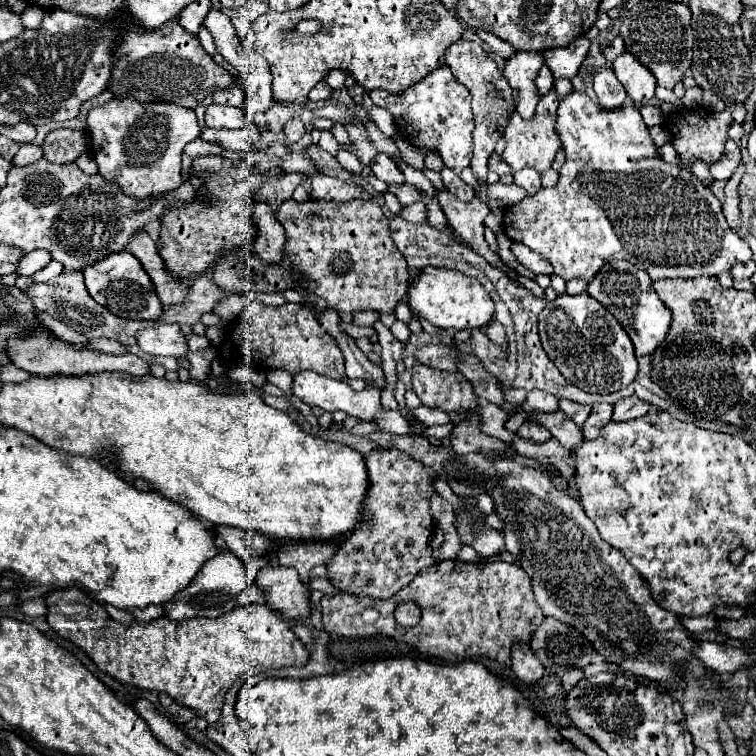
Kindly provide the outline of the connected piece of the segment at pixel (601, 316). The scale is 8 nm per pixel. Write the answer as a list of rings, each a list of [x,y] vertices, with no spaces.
[[[586,292],[578,296],[560,294],[548,302],[538,318],[540,342],[548,358],[558,366],[564,378],[584,392],[612,394],[626,388],[638,372],[636,354],[630,336],[618,320]]]

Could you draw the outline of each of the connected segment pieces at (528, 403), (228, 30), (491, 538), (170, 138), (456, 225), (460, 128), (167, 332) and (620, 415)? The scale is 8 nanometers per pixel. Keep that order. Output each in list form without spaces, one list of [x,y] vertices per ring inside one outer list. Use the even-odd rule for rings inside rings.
[[[534,390],[528,394],[528,398],[524,400],[522,408],[526,408],[526,412],[554,412],[558,410],[558,398],[552,394],[544,394],[542,390]]]
[[[212,10],[206,20],[204,26],[210,30],[210,34],[214,36],[214,44],[218,48],[218,52],[224,56],[224,60],[228,64],[232,64],[238,70],[240,76],[245,78],[246,63],[244,58],[247,55],[240,48],[240,40],[236,36],[236,30],[230,22],[230,18],[222,12]]]
[[[462,496],[462,504],[466,504],[464,510],[456,508],[454,510],[454,516],[456,516],[456,522],[454,522],[454,528],[456,528],[456,534],[462,542],[462,546],[472,546],[482,558],[492,558],[492,556],[498,556],[504,552],[504,534],[490,528],[486,522],[484,522],[484,512],[478,508],[478,500],[474,496]]]
[[[112,100],[88,114],[88,134],[98,162],[98,172],[120,186],[126,196],[150,198],[176,190],[182,184],[180,156],[188,142],[200,136],[194,110],[174,104],[138,104]]]
[[[436,188],[436,196],[438,196],[438,202],[440,202],[450,226],[454,228],[454,232],[460,234],[476,250],[476,254],[484,256],[490,264],[494,264],[496,268],[502,268],[508,276],[512,276],[516,280],[516,272],[512,268],[504,266],[484,240],[482,222],[490,214],[488,204],[482,202],[478,196],[472,198],[470,202],[462,202],[448,190],[438,190],[438,188]]]
[[[448,66],[434,70],[430,76],[426,76],[400,96],[390,96],[384,90],[374,90],[370,92],[370,100],[376,106],[386,108],[390,112],[390,116],[394,118],[394,126],[400,128],[398,130],[400,138],[410,142],[414,148],[440,154],[442,162],[456,174],[460,174],[466,166],[470,166],[472,130],[474,130],[470,92],[466,86],[454,80]]]
[[[158,324],[152,328],[144,328],[136,336],[142,352],[152,356],[186,356],[186,340],[180,332],[178,324]]]
[[[630,396],[630,398],[618,400],[618,402],[614,404],[612,422],[628,422],[628,420],[634,420],[634,418],[644,416],[648,410],[650,410],[650,404],[638,400],[636,396]]]

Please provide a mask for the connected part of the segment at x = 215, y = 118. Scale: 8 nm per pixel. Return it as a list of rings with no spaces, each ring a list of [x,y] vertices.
[[[212,104],[206,110],[208,128],[246,128],[248,124],[250,124],[250,120],[242,114],[240,108]]]

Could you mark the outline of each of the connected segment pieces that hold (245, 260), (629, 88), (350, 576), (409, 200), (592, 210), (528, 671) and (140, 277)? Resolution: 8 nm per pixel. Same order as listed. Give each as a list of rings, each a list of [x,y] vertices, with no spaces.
[[[362,198],[350,202],[284,200],[276,210],[276,218],[286,230],[282,260],[278,264],[262,262],[252,244],[226,250],[210,266],[218,288],[228,294],[284,292],[298,282],[322,296],[330,308],[346,314],[358,310],[394,312],[394,306],[406,298],[406,260],[390,238],[388,220],[378,202]]]
[[[628,52],[620,54],[614,62],[612,62],[614,74],[620,80],[620,84],[624,86],[626,94],[638,104],[648,104],[654,96],[654,88],[656,88],[656,80],[652,76],[652,72],[648,68],[644,68],[642,64],[638,64],[636,60],[632,60],[632,56]]]
[[[400,450],[370,452],[366,468],[370,486],[364,500],[362,524],[338,546],[326,568],[328,580],[340,592],[386,600],[410,584],[418,570],[436,562],[430,548],[434,522],[428,514],[430,496],[436,492],[430,480],[434,472]]]
[[[388,184],[388,191],[394,194],[403,205],[410,205],[422,200],[422,192],[417,187],[408,184]]]
[[[572,90],[564,100],[560,100],[558,112],[556,112],[556,126],[554,130],[558,132],[560,140],[562,140],[562,148],[566,152],[566,162],[560,168],[560,180],[556,186],[552,188],[540,188],[534,196],[526,196],[522,202],[506,206],[504,208],[504,234],[512,240],[512,242],[520,242],[544,256],[550,258],[554,270],[558,276],[562,276],[564,280],[572,280],[572,278],[586,278],[592,280],[594,274],[598,272],[598,268],[602,268],[602,264],[610,262],[610,260],[628,260],[634,266],[638,266],[640,270],[644,270],[652,280],[660,280],[660,278],[696,278],[696,276],[718,276],[722,272],[728,272],[732,268],[732,264],[736,262],[746,262],[750,260],[752,252],[748,248],[746,242],[742,242],[738,238],[738,234],[728,226],[724,214],[722,214],[722,204],[720,200],[712,194],[710,188],[706,188],[690,170],[684,170],[682,166],[676,164],[668,164],[664,162],[658,154],[656,154],[656,146],[648,134],[648,126],[644,124],[640,110],[634,104],[624,104],[620,108],[614,110],[606,110],[602,106],[598,106],[596,102],[592,102],[584,92],[576,92]]]
[[[514,644],[512,652],[512,672],[522,682],[538,682],[544,676],[544,668],[540,660],[530,652],[528,644]]]
[[[126,250],[118,252],[118,254],[110,254],[98,262],[94,262],[90,268],[82,270],[84,274],[84,284],[86,290],[90,292],[90,296],[94,296],[94,300],[108,308],[112,314],[120,316],[120,318],[130,318],[130,320],[158,320],[162,314],[162,304],[160,298],[154,292],[154,286],[150,282],[150,278],[146,276],[144,268],[138,264],[138,260],[134,256],[130,256]]]

